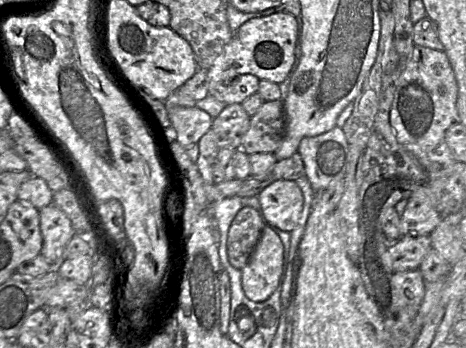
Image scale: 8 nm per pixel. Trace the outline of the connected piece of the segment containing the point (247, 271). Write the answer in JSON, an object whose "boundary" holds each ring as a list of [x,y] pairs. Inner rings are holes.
{"boundary":[[[270,226],[265,229],[252,255],[242,269],[242,287],[245,295],[253,302],[264,302],[282,284],[285,276],[284,246],[278,233]]]}

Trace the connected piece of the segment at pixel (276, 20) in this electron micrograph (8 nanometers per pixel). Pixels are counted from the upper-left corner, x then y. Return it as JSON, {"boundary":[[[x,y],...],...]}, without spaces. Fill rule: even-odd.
{"boundary":[[[275,13],[246,21],[207,70],[208,90],[215,90],[218,84],[244,74],[281,84],[294,66],[298,39],[299,20],[291,14]]]}

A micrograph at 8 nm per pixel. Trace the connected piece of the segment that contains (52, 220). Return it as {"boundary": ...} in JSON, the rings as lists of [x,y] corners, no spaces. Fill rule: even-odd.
{"boundary":[[[54,204],[39,210],[40,230],[43,237],[41,255],[49,263],[59,262],[64,257],[67,243],[75,236],[71,221]]]}

